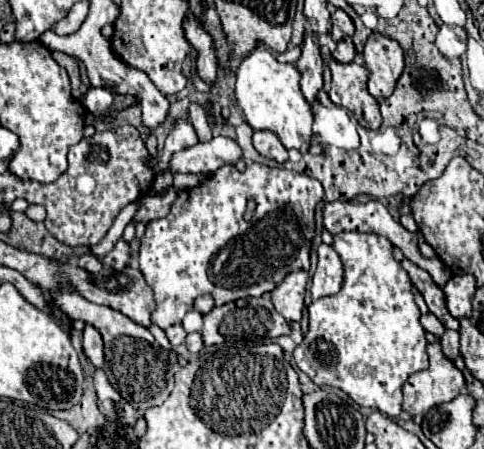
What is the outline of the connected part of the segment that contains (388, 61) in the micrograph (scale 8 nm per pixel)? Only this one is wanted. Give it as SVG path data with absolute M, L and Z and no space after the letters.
M372 32L364 46L364 64L370 70L368 90L374 98L388 98L404 70L404 52L400 44L380 32Z

